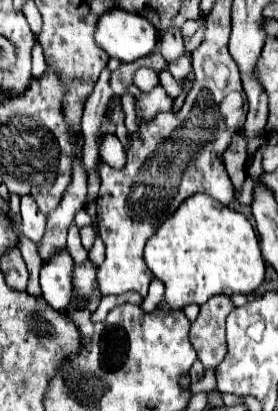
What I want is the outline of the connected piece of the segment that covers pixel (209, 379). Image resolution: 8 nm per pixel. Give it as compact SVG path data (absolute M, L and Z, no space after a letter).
M214 369L206 371L206 375L202 377L202 381L192 383L192 393L198 393L198 391L214 391L214 389L216 389L216 375L214 375Z

